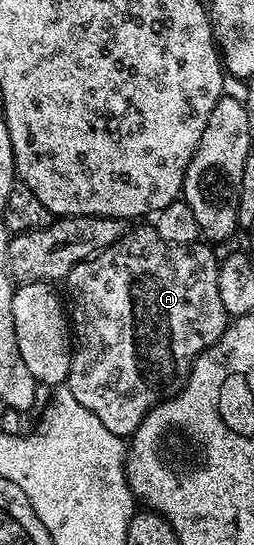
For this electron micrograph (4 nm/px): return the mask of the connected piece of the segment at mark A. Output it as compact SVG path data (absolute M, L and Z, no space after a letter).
M138 224L135 228L127 229L126 234L118 241L115 246L109 246L101 250L94 257L76 264L72 272L64 279L64 287L70 293L70 302L68 298L68 318L72 323L72 353L70 355L70 371L65 380L65 385L70 387L72 396L92 412L92 416L97 416L100 424L108 428L117 438L126 440L136 432L136 428L144 420L144 416L153 406L174 397L183 388L190 375L190 369L194 367L194 361L220 336L226 331L228 325L228 315L224 308L224 303L220 300L220 284L218 283L218 264L219 255L214 255L215 247L199 240L188 244L187 246L177 246L168 244L168 240L160 240L160 236L154 231L153 225Z

